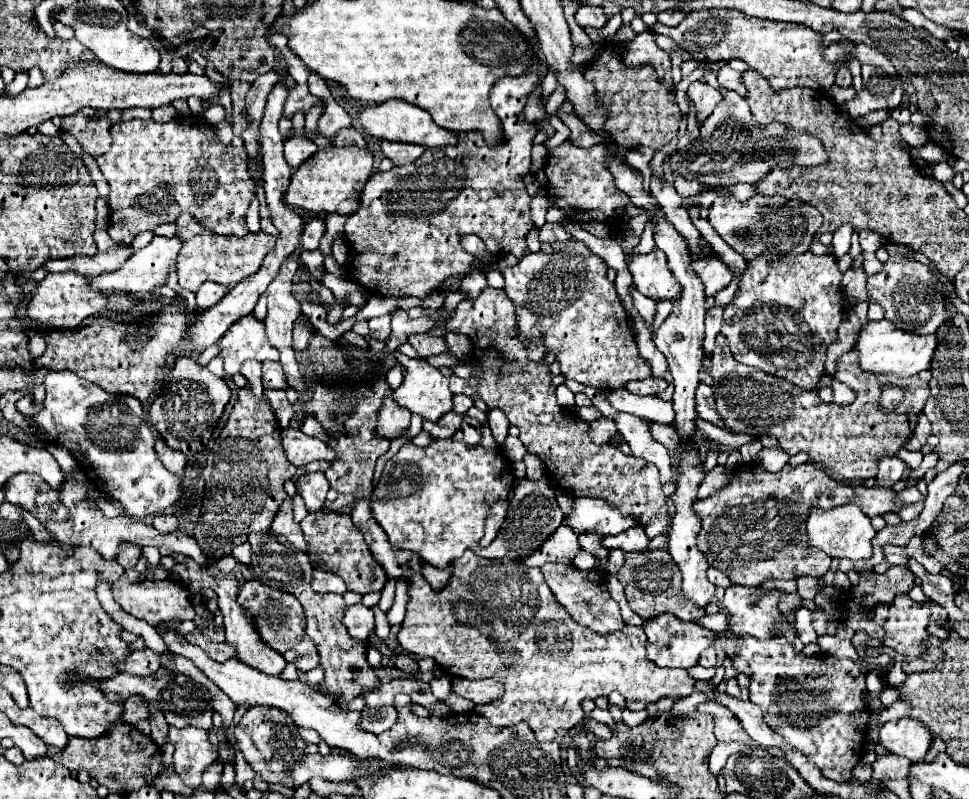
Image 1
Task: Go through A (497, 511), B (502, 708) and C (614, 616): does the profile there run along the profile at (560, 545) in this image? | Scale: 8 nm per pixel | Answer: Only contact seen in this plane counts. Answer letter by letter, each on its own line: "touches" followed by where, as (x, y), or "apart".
A: apart
B: touches (528, 565)
C: touches (555, 562)

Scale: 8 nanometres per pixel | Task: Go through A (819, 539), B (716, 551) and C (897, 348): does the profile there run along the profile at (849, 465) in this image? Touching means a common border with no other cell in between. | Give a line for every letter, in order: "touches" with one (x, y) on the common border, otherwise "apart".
A: apart
B: touches (833, 478)
C: touches (860, 367)

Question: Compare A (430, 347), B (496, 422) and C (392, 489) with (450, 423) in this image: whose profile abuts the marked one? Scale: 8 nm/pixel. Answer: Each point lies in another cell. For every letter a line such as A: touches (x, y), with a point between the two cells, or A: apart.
A: apart
B: apart
C: touches (442, 438)

